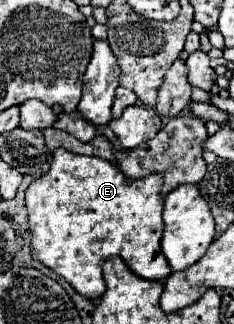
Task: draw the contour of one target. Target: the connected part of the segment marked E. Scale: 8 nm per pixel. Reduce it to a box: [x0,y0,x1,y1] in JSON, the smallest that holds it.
[26,148,170,300]

